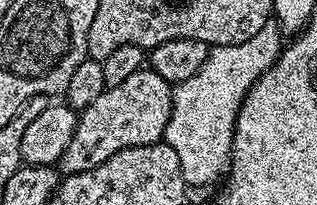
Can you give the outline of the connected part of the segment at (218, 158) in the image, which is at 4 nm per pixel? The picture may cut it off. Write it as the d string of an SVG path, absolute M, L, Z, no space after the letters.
M270 18L262 30L246 38L246 42L215 45L206 62L202 62L202 70L173 87L170 122L166 122L163 143L178 154L182 178L189 189L204 188L227 173L238 110L250 86L278 59L281 47L280 26Z

